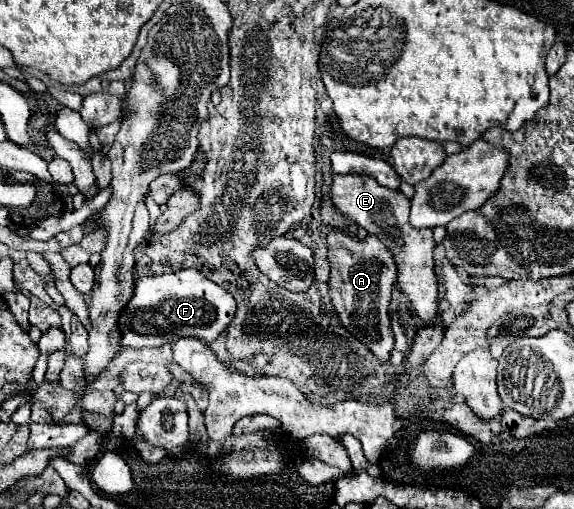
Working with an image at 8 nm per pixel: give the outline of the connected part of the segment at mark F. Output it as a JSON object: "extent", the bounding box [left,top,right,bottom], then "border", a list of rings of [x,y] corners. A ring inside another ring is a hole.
{"extent":[119,269,235,349],"border":[[[181,269],[157,277],[145,275],[135,281],[131,303],[127,303],[123,315],[119,315],[121,345],[133,349],[163,347],[181,337],[197,337],[209,345],[231,323],[235,309],[231,293],[203,277],[197,269]]]}

